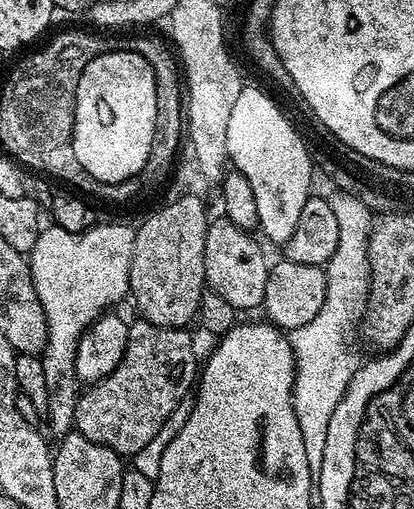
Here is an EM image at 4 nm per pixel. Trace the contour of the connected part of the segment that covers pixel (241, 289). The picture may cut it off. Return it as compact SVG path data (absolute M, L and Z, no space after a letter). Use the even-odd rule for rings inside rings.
M226 219L209 220L205 239L205 282L213 293L222 295L237 311L259 310L266 295L266 279L270 261L264 258L264 249L252 238L253 234Z

